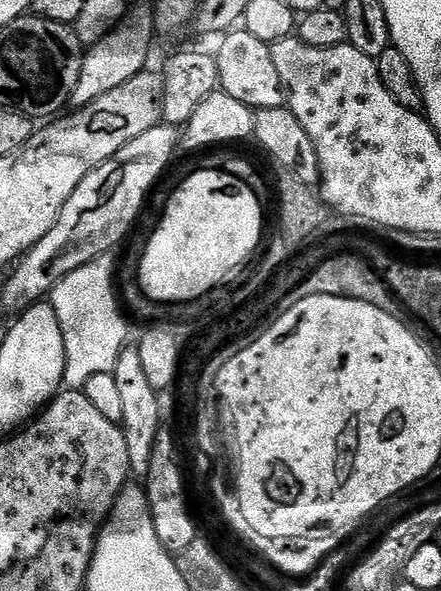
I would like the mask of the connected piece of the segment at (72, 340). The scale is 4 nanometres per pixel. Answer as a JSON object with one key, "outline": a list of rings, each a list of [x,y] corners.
{"outline":[[[108,255],[94,258],[62,278],[51,291],[50,304],[58,315],[62,339],[66,343],[65,390],[83,391],[91,376],[112,373],[118,355],[129,344],[128,325],[120,314],[116,289],[112,286],[112,259]]]}

